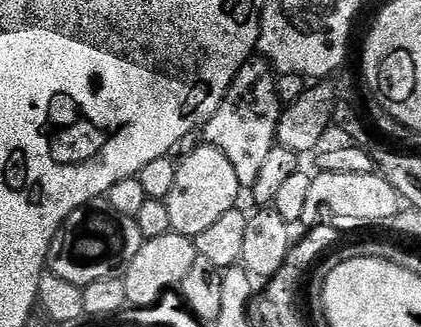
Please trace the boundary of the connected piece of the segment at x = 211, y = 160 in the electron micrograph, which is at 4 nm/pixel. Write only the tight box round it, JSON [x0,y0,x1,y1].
[165,145,243,240]

